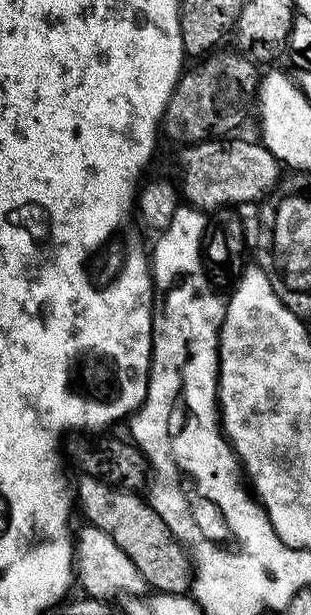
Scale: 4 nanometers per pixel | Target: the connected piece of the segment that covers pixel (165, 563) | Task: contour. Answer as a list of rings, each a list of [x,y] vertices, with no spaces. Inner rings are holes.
[[[88,476],[75,482],[75,502],[85,513],[84,521],[98,526],[127,554],[143,576],[146,587],[162,594],[185,594],[191,586],[191,563],[186,547],[177,542],[140,493],[115,490],[105,482]]]

